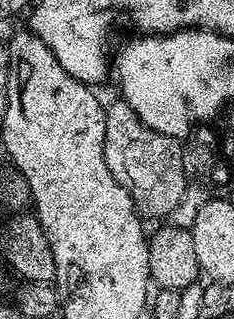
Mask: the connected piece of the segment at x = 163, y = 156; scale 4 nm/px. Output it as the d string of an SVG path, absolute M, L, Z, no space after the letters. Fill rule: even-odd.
M123 101L108 104L105 113L105 160L115 181L133 198L133 204L146 220L172 216L187 186L186 152L181 139L155 133L143 125Z

